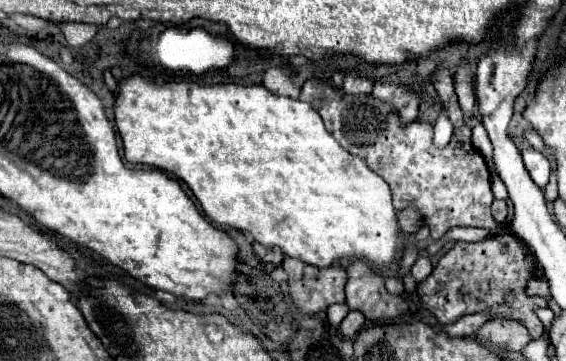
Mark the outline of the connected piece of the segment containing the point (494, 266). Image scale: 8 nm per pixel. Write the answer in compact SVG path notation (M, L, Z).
M512 233L504 235L494 235L492 239L478 241L478 243L462 243L458 241L434 267L432 275L426 279L424 293L426 291L436 291L436 287L442 287L446 283L446 277L458 277L464 283L464 303L466 303L466 313L488 313L492 317L508 317L508 319L518 319L522 321L532 337L540 337L544 333L542 321L536 317L534 307L546 307L544 299L538 297L526 297L526 281L534 275L534 257Z

